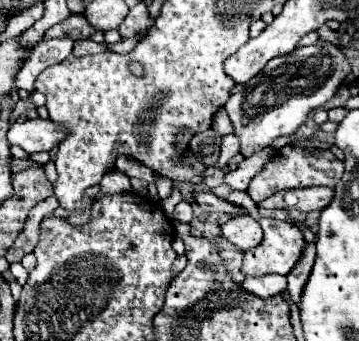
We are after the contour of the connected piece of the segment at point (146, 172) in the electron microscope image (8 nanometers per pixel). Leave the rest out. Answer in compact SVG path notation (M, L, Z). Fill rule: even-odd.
M119 156L117 158L117 170L121 170L127 176L141 178L141 180L147 180L147 182L153 182L155 180L155 172L149 166L133 160L131 156Z

